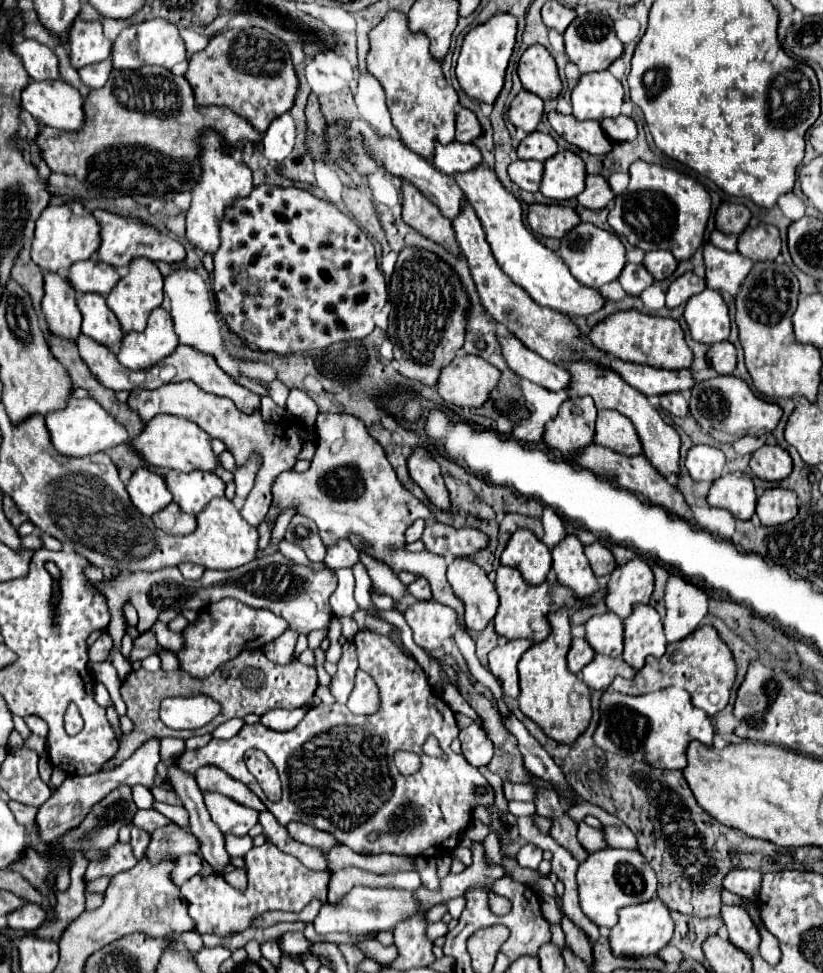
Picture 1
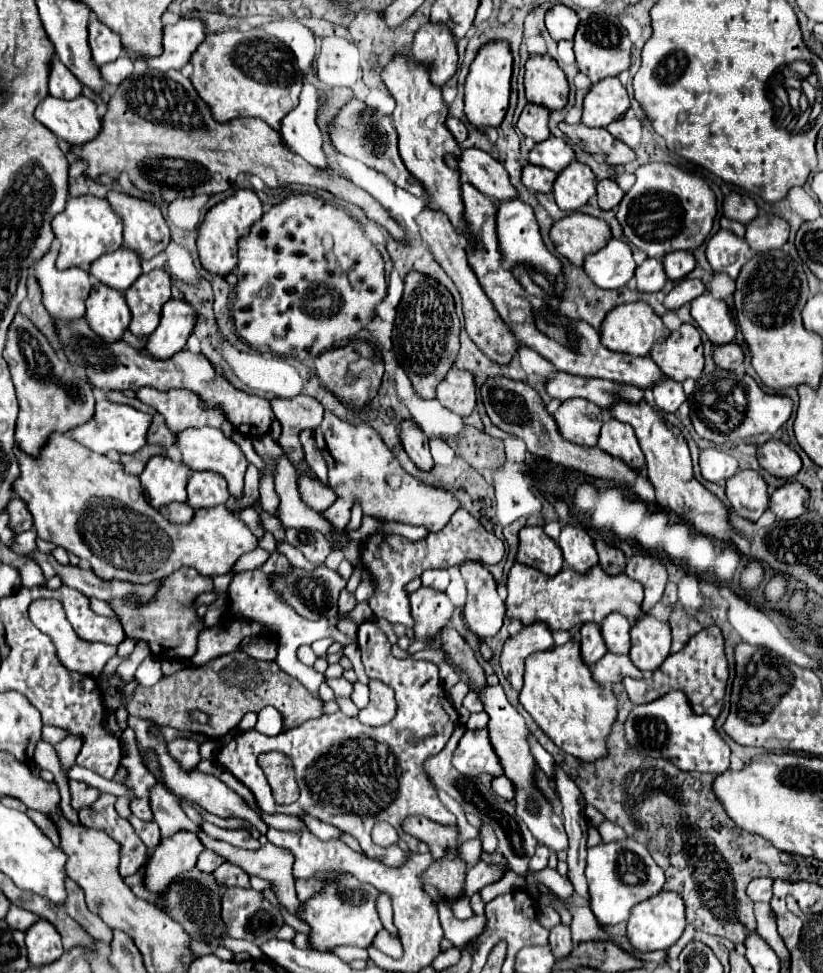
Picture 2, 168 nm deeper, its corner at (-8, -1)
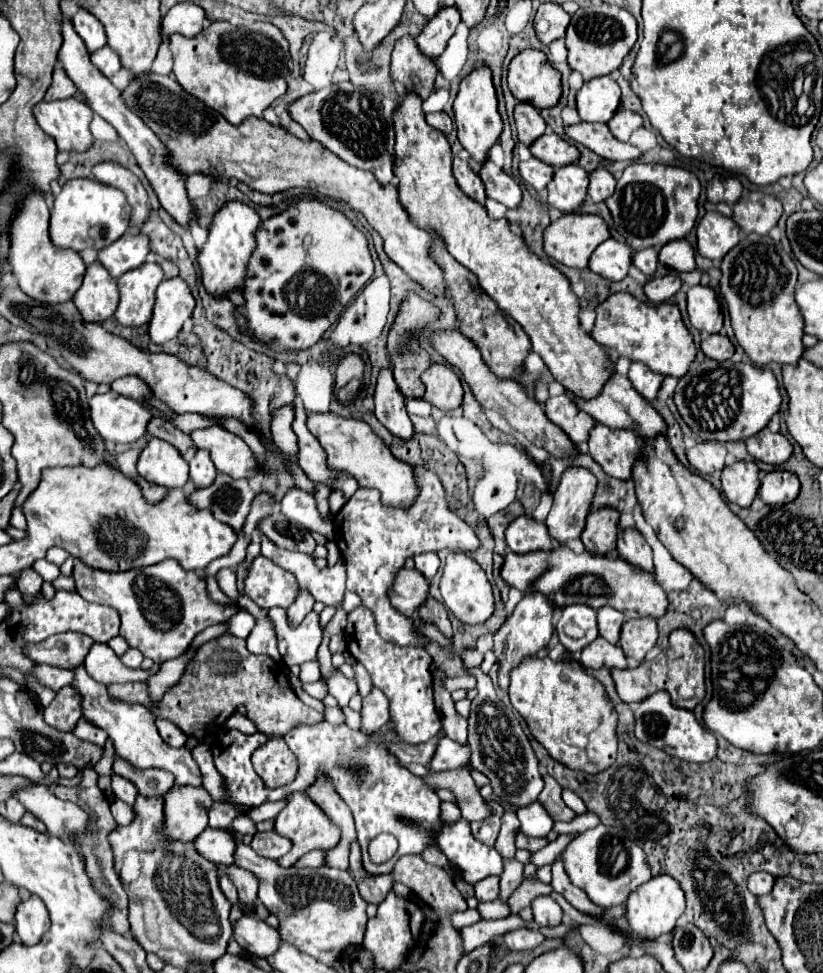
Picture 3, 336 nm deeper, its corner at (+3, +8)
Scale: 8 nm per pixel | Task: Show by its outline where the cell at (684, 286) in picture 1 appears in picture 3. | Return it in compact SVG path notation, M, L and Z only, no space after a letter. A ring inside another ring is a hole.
M668 274L668 276L662 276L662 278L650 278L644 284L644 294L648 296L650 302L660 304L660 302L672 298L680 290L680 286L682 286L680 278L676 274Z

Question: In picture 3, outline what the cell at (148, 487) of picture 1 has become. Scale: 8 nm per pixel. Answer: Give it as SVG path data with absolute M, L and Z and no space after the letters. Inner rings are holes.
M152 438L140 454L138 474L164 488L182 488L188 482L188 462L168 442Z

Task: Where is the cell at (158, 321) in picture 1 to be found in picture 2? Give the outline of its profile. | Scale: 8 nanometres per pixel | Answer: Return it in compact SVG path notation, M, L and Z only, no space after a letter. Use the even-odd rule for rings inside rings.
M171 299L163 305L161 323L155 333L149 335L143 353L155 359L169 359L181 351L193 331L195 311L183 299Z

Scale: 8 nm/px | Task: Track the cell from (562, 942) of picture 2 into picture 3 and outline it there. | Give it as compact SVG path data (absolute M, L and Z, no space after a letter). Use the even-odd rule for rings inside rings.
M540 896L532 900L532 916L538 926L558 926L562 922L562 908L550 896Z

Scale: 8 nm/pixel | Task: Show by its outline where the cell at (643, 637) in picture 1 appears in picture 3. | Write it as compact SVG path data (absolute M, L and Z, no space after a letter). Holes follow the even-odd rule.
M654 618L626 620L620 632L620 646L626 656L642 660L646 652L656 644L658 630Z

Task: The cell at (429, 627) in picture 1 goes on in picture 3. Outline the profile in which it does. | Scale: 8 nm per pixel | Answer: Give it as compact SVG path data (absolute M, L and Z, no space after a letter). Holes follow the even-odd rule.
M402 568L400 574L394 576L392 588L388 590L388 598L392 606L404 616L416 616L418 606L428 598L428 582L416 568Z

